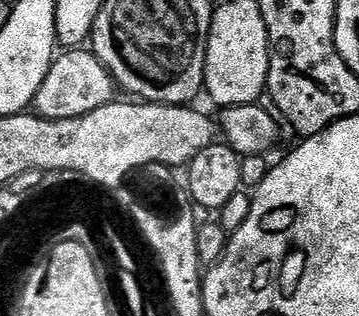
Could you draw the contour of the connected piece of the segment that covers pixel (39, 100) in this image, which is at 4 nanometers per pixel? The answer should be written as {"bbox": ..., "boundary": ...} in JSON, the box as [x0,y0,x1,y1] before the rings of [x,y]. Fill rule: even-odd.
{"bbox":[34,50,118,120],"boundary":[[[68,50],[63,53],[65,56],[57,55],[48,65],[46,78],[40,84],[39,90],[34,94],[34,112],[43,120],[65,120],[66,118],[78,118],[113,103],[115,92],[118,92],[118,85],[112,75],[106,70],[103,62],[96,57],[91,50]]]}

